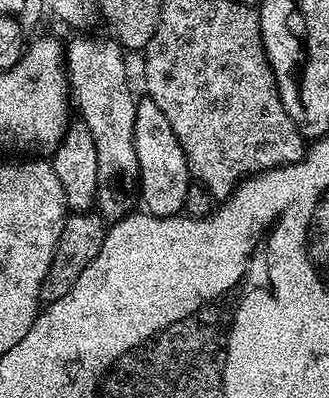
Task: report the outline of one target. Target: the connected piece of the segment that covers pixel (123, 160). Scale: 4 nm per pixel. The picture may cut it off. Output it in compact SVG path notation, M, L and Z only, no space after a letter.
M88 33L77 34L77 39L67 40L66 70L70 99L80 106L79 118L94 137L98 153L98 189L95 210L106 221L124 219L133 214L138 203L140 170L138 153L134 149L134 117L137 96L132 96L128 84L128 67L124 64L126 52L115 38L91 39Z

